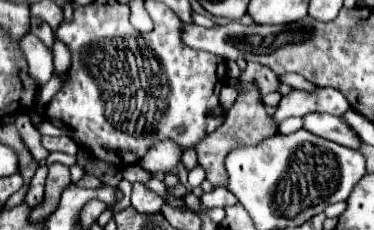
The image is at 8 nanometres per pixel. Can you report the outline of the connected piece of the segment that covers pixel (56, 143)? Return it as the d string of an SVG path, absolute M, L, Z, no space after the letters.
M41 137L41 143L47 151L63 151L67 155L77 155L79 145L69 137Z

